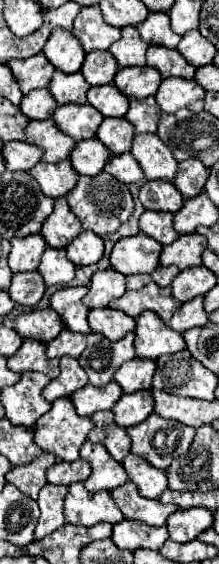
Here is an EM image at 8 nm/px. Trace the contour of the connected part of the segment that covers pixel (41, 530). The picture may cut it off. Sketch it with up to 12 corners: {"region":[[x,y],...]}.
{"region":[[46,484],[38,494],[36,540],[64,526],[68,486]]}

